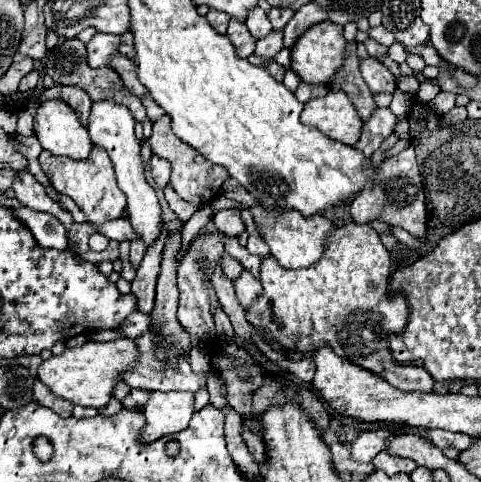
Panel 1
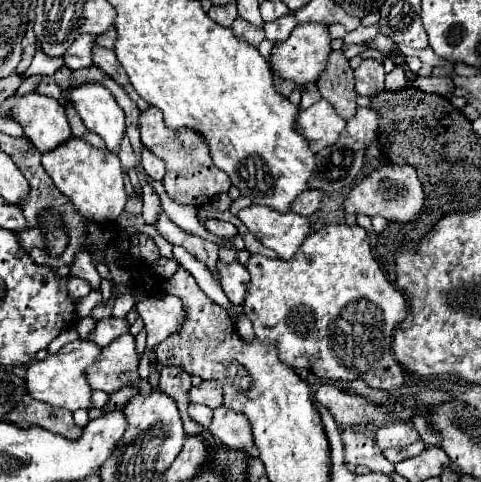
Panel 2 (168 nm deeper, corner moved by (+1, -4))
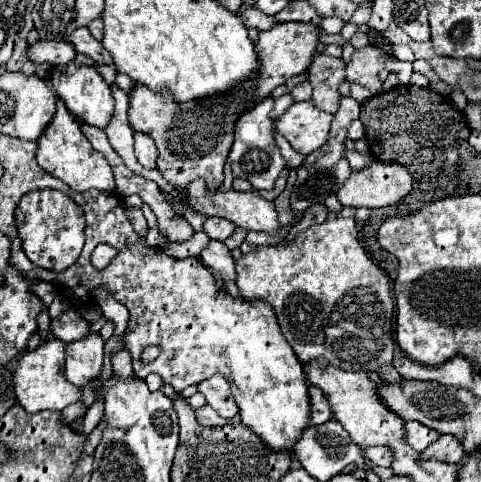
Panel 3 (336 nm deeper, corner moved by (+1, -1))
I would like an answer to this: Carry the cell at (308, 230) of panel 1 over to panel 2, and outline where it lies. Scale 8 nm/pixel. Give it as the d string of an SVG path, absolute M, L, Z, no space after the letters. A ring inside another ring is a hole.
M249 206L243 208L239 220L249 228L249 232L267 248L275 250L281 260L291 260L303 240L311 234L311 222L307 216L287 212L279 214L269 206Z

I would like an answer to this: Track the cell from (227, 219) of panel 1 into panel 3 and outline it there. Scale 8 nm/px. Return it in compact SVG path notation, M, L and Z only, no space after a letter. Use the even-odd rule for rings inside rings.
M207 219L203 225L203 231L215 241L225 241L235 231L235 225L225 223L225 219Z

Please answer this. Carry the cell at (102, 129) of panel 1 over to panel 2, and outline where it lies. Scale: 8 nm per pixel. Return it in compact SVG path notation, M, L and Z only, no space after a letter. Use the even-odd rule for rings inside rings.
M87 84L73 88L69 92L69 100L75 104L85 128L99 134L107 150L117 154L127 122L125 112L119 108L115 98L111 98L111 92L105 86Z

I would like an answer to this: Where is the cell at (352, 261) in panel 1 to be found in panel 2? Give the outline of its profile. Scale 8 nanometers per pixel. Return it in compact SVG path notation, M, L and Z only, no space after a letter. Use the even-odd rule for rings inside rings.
M327 226L307 236L299 254L291 262L253 254L247 262L251 286L243 308L251 320L255 338L275 346L279 360L291 368L307 368L319 378L329 380L363 380L369 388L395 392L407 384L403 368L395 362L391 344L393 334L407 316L407 302L401 292L391 288L379 268L369 244L369 236L361 226Z

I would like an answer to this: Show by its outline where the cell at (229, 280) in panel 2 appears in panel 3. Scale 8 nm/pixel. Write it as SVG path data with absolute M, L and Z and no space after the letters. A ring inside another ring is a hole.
M211 241L203 251L201 251L201 261L217 271L223 279L235 279L235 261L227 249L225 243Z

